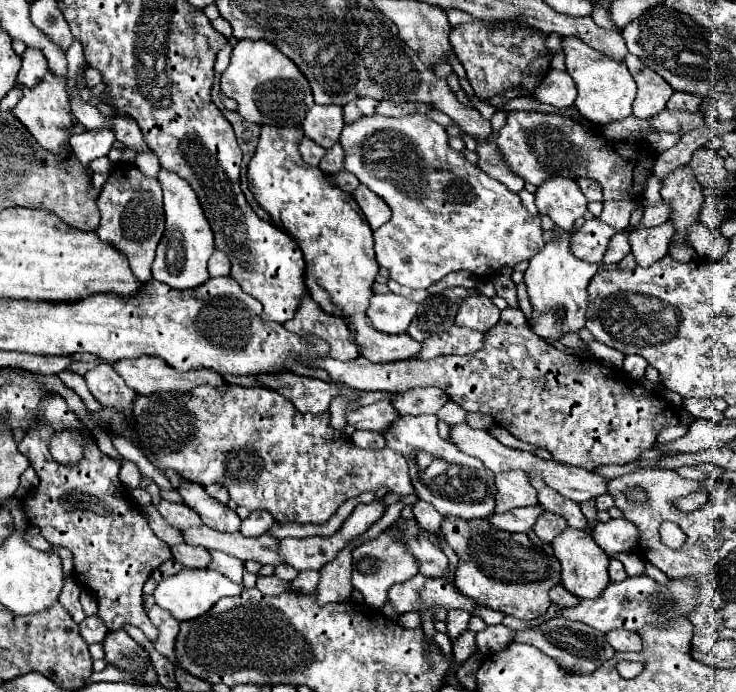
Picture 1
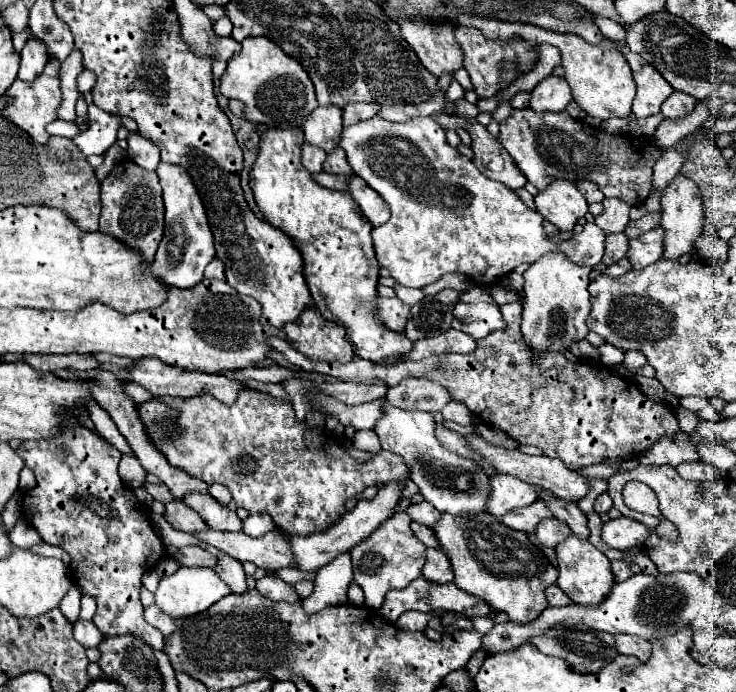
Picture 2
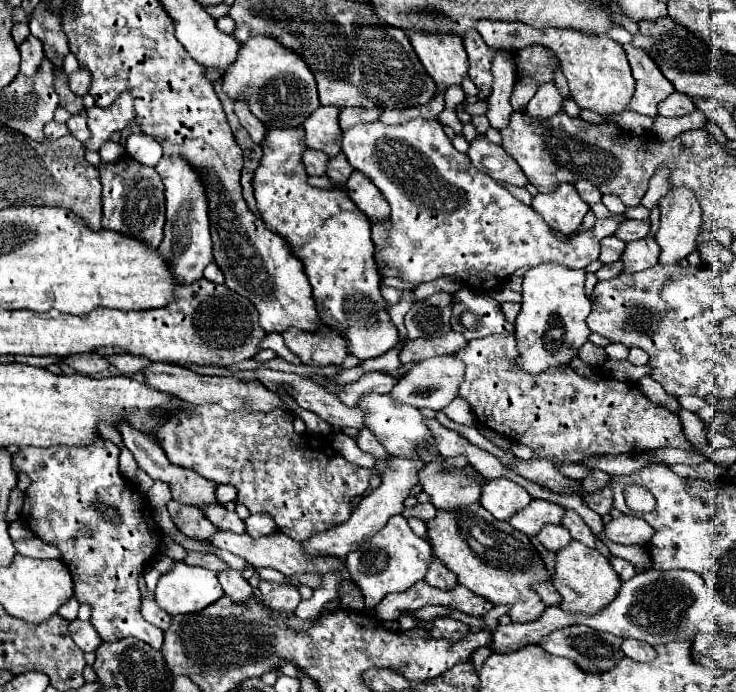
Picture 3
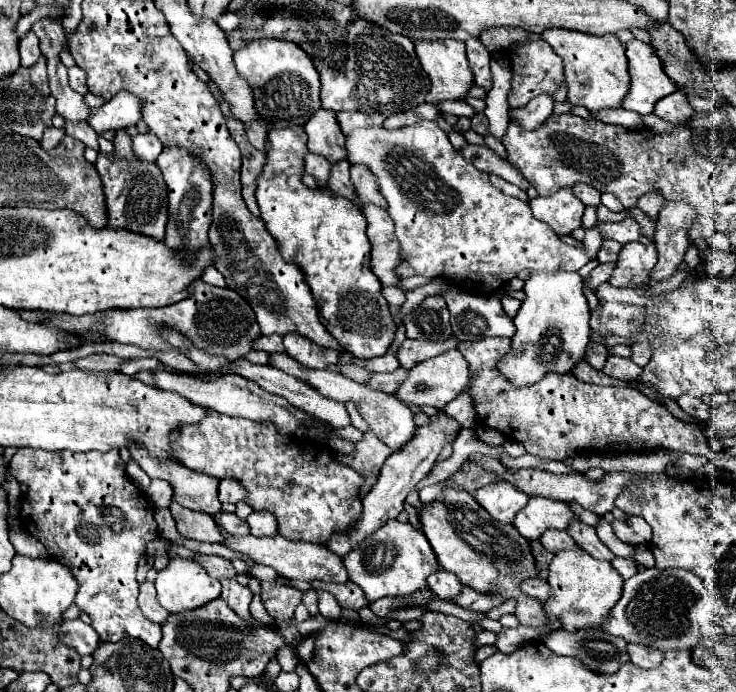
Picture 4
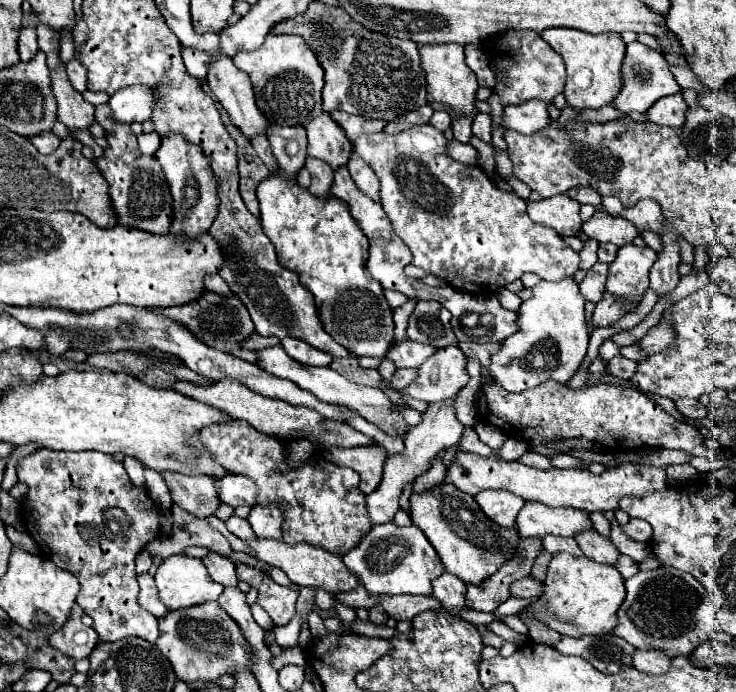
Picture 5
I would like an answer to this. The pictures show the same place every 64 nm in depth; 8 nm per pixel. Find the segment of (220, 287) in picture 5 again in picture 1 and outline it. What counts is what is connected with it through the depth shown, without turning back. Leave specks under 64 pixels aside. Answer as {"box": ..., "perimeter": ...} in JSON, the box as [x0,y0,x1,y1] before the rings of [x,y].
{"box":[208,250,230,276],"perimeter":[[[214,250],[214,254],[208,260],[208,270],[212,276],[228,276],[230,274],[230,260],[222,250]]]}

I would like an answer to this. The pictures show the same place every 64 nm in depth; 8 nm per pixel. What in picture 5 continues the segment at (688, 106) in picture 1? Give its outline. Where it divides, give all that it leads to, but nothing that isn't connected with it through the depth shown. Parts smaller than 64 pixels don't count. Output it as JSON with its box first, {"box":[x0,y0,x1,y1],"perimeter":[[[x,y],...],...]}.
{"box":[648,92,688,128],"perimeter":[[[682,92],[666,96],[662,100],[658,100],[648,112],[648,120],[658,124],[658,126],[672,126],[672,128],[680,128],[686,122],[686,110],[688,104],[682,98]]]}

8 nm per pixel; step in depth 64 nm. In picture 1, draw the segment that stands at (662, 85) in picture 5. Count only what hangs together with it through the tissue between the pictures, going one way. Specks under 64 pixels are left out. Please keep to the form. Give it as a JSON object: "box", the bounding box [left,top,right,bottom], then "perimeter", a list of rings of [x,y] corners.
{"box":[626,54,674,118],"perimeter":[[[632,54],[630,58],[626,58],[626,66],[638,84],[638,94],[634,100],[634,116],[648,118],[662,112],[674,90],[670,90],[670,86],[666,86],[666,82],[662,82],[658,74],[646,70],[646,66],[642,66],[642,62],[638,62],[638,58],[634,58]]]}

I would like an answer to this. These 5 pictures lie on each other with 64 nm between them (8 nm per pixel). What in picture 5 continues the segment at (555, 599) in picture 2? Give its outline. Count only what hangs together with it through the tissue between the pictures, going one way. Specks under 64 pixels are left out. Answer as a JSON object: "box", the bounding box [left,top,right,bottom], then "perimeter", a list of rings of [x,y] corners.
{"box":[510,576,544,602],"perimeter":[[[526,576],[526,578],[520,578],[520,580],[512,582],[510,592],[516,598],[530,598],[534,602],[534,600],[538,600],[544,594],[544,584],[534,580],[532,576]]]}

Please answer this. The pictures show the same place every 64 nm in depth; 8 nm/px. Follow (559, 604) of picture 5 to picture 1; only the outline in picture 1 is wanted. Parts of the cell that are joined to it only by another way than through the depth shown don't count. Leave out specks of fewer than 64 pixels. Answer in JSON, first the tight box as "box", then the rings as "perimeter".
{"box":[552,526,610,598],"perimeter":[[[566,526],[566,530],[552,540],[552,548],[554,548],[554,556],[562,564],[562,586],[566,590],[572,590],[574,596],[578,596],[578,598],[596,598],[610,584],[610,578],[608,578],[608,560],[610,558],[594,542],[590,532]]]}

